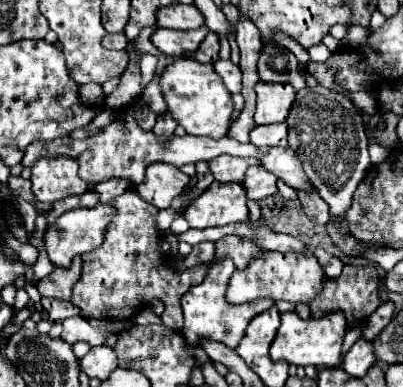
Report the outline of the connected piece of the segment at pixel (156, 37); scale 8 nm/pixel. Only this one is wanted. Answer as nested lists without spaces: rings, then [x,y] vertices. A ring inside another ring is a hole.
[[[206,26],[196,30],[170,30],[170,28],[158,28],[152,34],[152,44],[162,50],[168,56],[180,56],[184,50],[196,50],[200,42],[206,38],[210,30]]]

